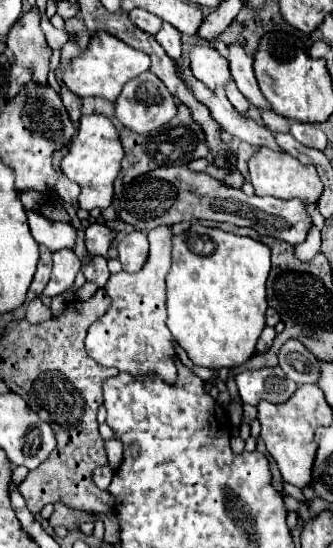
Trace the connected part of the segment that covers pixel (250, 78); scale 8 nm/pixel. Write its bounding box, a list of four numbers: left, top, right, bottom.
[229,45,271,109]

